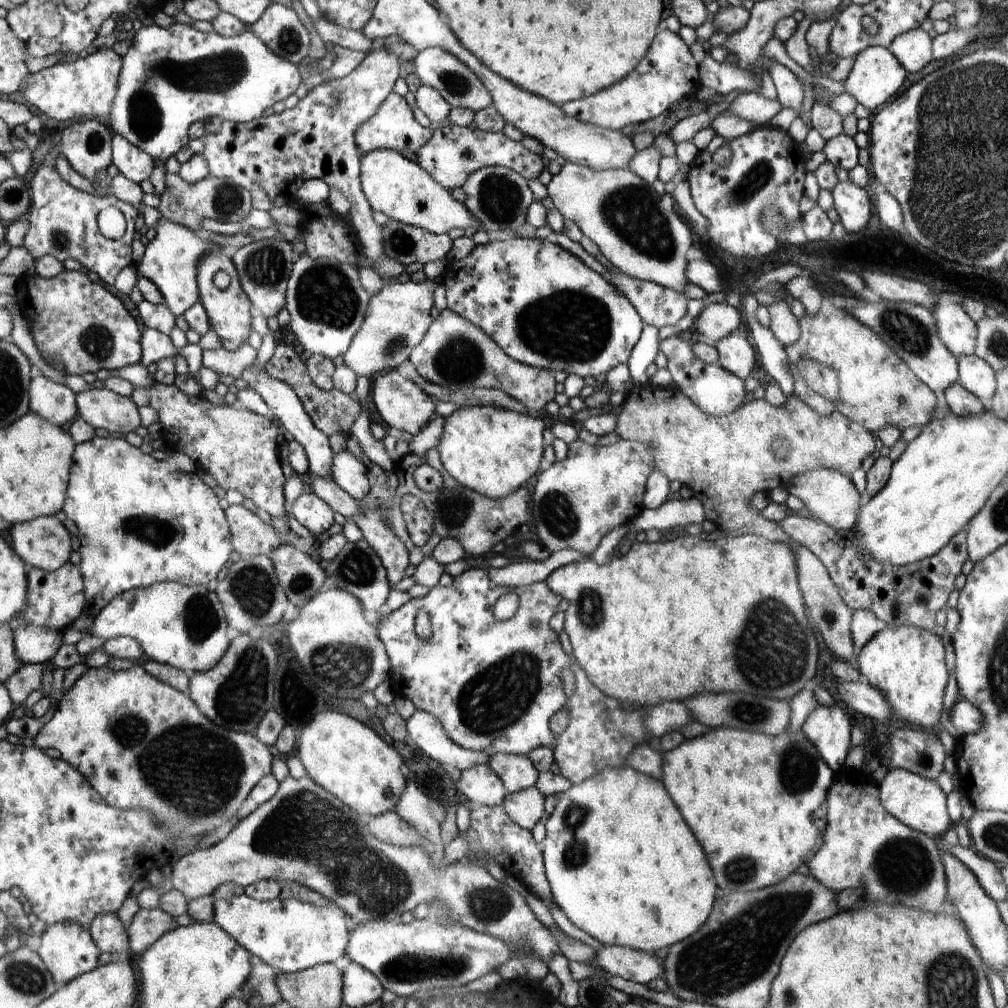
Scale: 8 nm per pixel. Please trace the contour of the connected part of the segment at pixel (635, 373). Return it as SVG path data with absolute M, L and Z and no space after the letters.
M644 325L639 341L631 350L627 365L632 383L635 386L646 386L649 383L646 368L654 362L659 352L658 329L652 325Z

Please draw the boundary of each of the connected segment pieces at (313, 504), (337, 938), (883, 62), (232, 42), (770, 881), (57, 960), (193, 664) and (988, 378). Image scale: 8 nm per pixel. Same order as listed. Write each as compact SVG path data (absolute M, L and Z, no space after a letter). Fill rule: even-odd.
M303 492L288 508L288 512L296 518L314 537L323 538L327 530L334 524L334 511L314 492Z
M244 894L228 900L213 898L213 909L213 921L222 930L228 932L251 955L261 958L266 964L282 973L292 974L293 972L303 971L324 963L340 964L344 961L345 948L347 947L350 933L356 928L347 913L332 902L324 907L294 899L280 900L278 898L273 901L260 902Z
M868 47L856 56L852 70L844 81L844 92L850 94L858 105L865 106L868 110L876 110L900 90L906 72L907 70L886 47Z
M176 22L166 29L156 25L155 23L152 24L152 26L132 24L131 30L132 41L127 54L122 57L123 63L120 76L118 77L117 93L108 120L108 128L110 128L113 133L124 136L128 142L131 142L134 146L137 146L140 150L146 152L146 154L149 154L154 161L166 161L171 156L175 156L180 148L186 145L189 141L187 130L193 122L206 122L210 118L220 118L220 120L223 120L223 122L250 122L258 117L262 117L264 110L266 110L268 106L272 106L279 100L285 100L288 98L288 96L290 96L290 94L294 94L296 89L299 87L299 84L302 82L298 72L298 66L286 59L283 59L281 56L278 56L271 49L269 49L268 45L265 45L252 32L251 28L247 28L247 30L240 35L233 37L220 36L214 30L209 33L201 33L200 31L195 30L194 27Z
M718 728L718 730L712 730L706 736L700 736L700 738L694 738L694 740L686 740L676 750L666 751L662 757L664 772L664 778L661 780L662 784L666 786L668 794L672 796L674 804L678 806L682 818L686 820L686 824L690 826L690 830L694 832L694 836L702 844L702 848L706 852L706 858L708 858L708 864L710 864L710 868L714 872L717 886L724 888L726 892L730 890L750 892L750 890L760 890L764 886L776 886L780 880L786 880L788 876L794 874L802 864L807 864L822 846L824 842L823 830L826 828L825 802L829 788L837 774L824 762L824 759L818 754L816 747L811 742L808 742L802 730L798 734L793 734L788 728L782 733L782 736L772 738L772 736L758 736L758 734L750 734L750 732L738 732L738 730L730 730L730 728Z
M73 922L56 923L49 926L40 938L40 947L36 952L44 961L54 980L68 983L81 974L98 967L101 950L91 937L89 929Z
M164 581L148 588L135 588L115 596L97 614L89 634L102 636L106 641L118 637L133 638L140 643L141 649L145 652L144 658L194 674L212 670L216 663L220 662L230 646L231 640L226 633L228 628L224 609L216 593L210 592L202 585L187 587L180 583Z
M976 354L957 357L959 383L989 405L997 389L995 370Z

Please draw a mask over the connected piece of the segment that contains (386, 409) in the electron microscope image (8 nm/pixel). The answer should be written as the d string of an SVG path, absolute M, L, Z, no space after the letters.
M398 371L382 372L375 378L372 387L372 402L378 410L382 420L392 428L406 430L416 436L427 424L427 422L436 416L436 401L421 387L410 379L402 377Z

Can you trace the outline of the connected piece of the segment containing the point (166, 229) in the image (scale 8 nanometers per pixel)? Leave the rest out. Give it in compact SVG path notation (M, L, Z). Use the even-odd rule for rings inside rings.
M160 217L157 223L155 237L145 242L145 253L136 270L142 277L153 282L162 293L164 303L176 318L201 300L197 285L197 266L201 257L214 251L218 245L209 244L208 241L200 239L192 229L167 218Z

